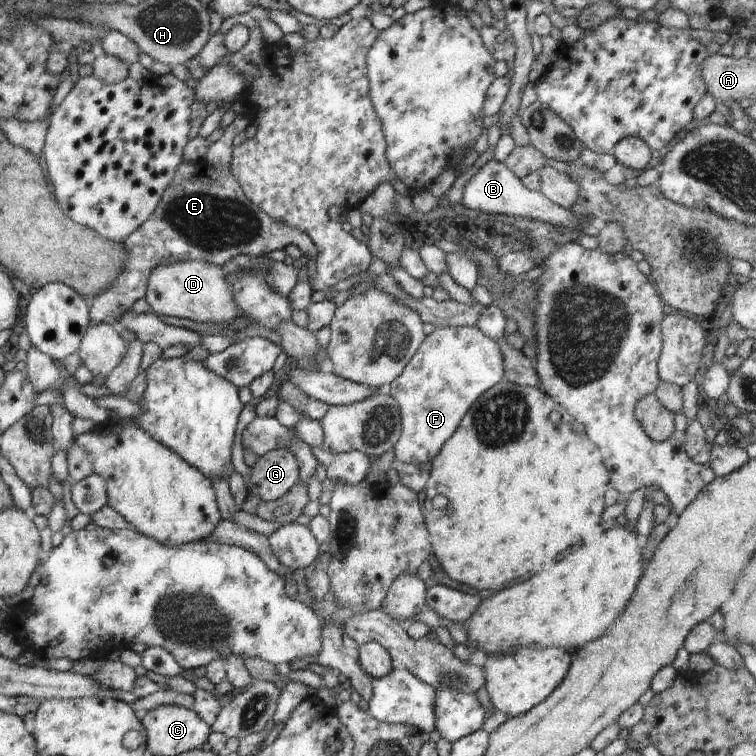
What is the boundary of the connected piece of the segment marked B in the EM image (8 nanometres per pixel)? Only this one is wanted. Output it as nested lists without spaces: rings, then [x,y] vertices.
[[[495,159],[482,166],[470,178],[464,186],[463,194],[462,203],[472,210],[530,218],[530,220],[538,220],[538,222],[544,222],[544,224],[550,224],[550,226],[570,228],[570,230],[576,230],[580,226],[579,216],[572,214],[569,209],[556,206],[539,191],[528,190],[521,180],[504,166],[503,162],[498,162]]]

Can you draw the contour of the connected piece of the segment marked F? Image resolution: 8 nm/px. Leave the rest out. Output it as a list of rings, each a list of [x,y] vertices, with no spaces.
[[[463,326],[436,328],[432,334],[425,336],[424,341],[412,361],[404,368],[402,375],[391,384],[381,387],[390,394],[400,408],[402,416],[400,439],[394,446],[395,460],[405,465],[431,464],[450,440],[456,428],[462,422],[470,406],[484,394],[497,386],[504,378],[504,354],[496,340],[484,334],[477,327]]]

